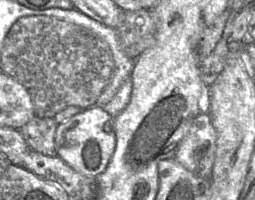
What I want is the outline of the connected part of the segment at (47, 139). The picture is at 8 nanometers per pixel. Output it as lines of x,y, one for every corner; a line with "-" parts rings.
35,116
19,130
30,149
47,156
56,155
55,134
58,123
53,117

